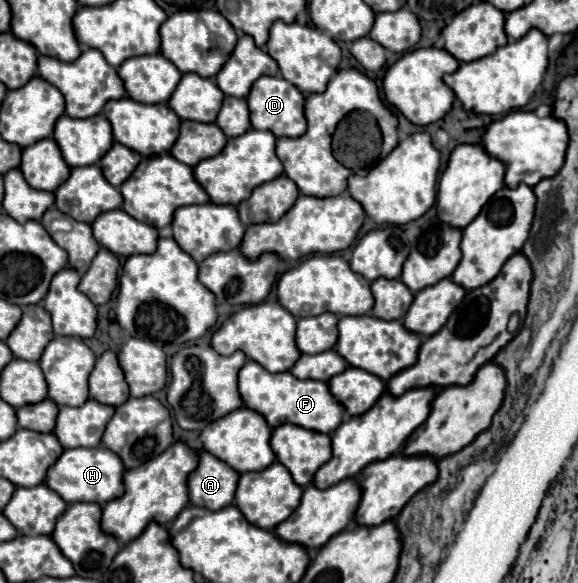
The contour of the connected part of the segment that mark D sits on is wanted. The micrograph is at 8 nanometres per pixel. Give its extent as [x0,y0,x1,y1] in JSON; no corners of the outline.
[246,77,306,137]

